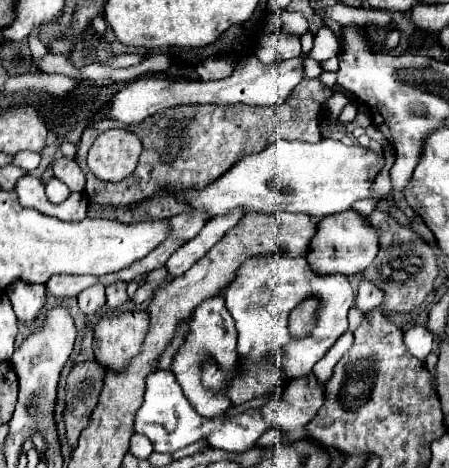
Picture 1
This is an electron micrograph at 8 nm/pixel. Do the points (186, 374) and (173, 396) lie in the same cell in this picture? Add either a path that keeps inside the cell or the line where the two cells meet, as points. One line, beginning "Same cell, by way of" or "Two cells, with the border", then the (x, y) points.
Two cells, with the border (172, 370), (186, 398), (188, 398), (198, 414), (210, 420), (225, 415)

